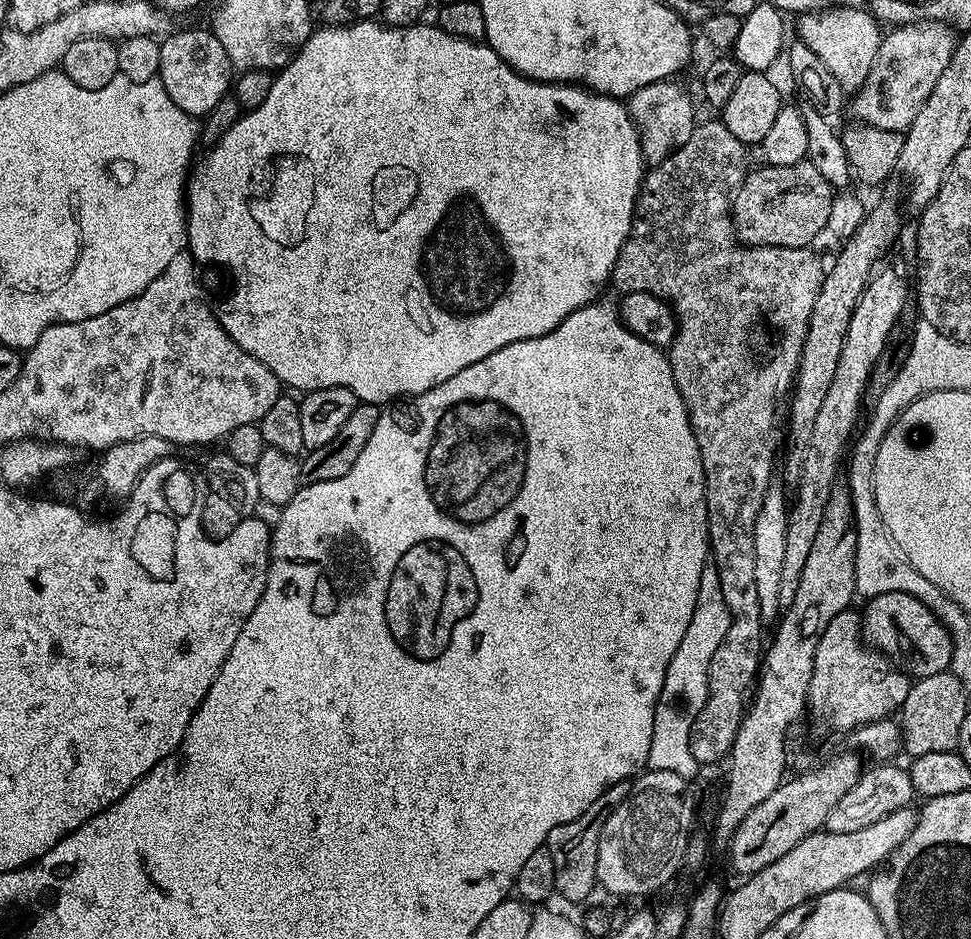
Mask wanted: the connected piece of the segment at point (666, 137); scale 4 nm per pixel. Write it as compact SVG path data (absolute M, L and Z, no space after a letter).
M667 79L647 84L633 92L626 100L628 113L632 115L636 131L640 134L640 152L652 166L662 163L671 152L680 148L682 142L690 138L698 123L696 108L692 105L691 98L678 85L672 83L676 82Z

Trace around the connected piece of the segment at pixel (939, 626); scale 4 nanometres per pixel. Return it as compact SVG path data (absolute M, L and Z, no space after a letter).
M891 592L873 596L865 604L868 605L864 608L864 616L862 612L859 617L860 635L869 648L879 652L901 672L912 678L949 671L954 651L952 636L948 633L949 625L931 612L921 597L911 596L905 592Z

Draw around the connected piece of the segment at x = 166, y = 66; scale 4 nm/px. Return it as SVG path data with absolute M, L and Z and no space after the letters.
M184 28L160 40L160 74L158 79L170 102L186 114L203 118L225 96L234 84L234 69L222 43L211 30Z

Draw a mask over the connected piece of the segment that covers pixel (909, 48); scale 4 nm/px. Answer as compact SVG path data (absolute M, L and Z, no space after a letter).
M919 23L901 24L883 33L880 49L870 66L864 84L851 97L852 112L861 124L869 124L878 130L890 130L901 134L908 131L914 118L925 111L926 105L932 99L934 82L938 82L938 74L942 67L942 56L936 48L920 48Z

